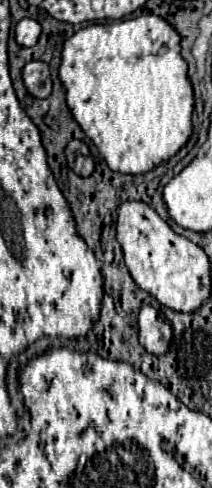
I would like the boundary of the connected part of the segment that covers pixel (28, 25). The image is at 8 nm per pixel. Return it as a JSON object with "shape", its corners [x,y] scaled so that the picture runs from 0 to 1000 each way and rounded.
{"shape":[[[113,37],[75,49],[75,86],[94,94],[160,94],[179,86],[179,74],[189,74],[198,57],[170,41],[151,37]]]}

